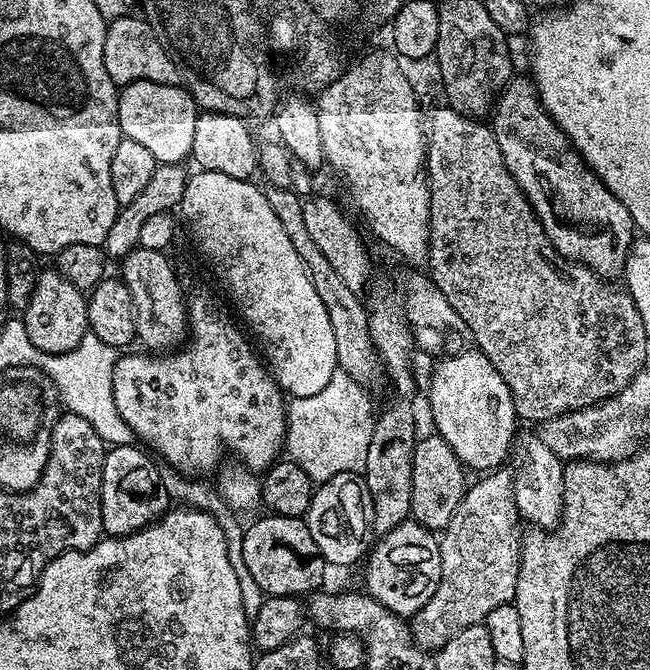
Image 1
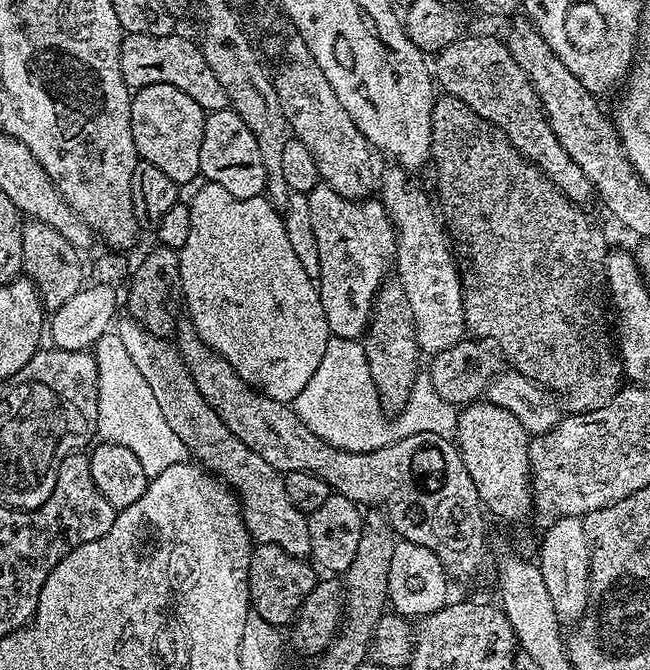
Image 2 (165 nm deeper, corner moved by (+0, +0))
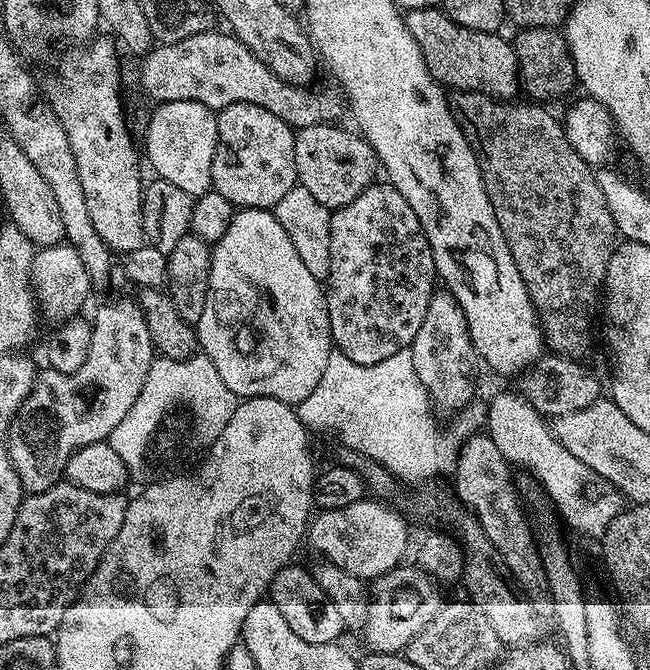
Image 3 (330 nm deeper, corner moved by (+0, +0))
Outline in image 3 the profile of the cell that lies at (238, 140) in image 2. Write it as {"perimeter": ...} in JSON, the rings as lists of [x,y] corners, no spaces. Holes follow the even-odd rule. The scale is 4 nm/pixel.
{"perimeter":[[[246,102],[219,109],[218,142],[212,163],[212,186],[237,209],[272,210],[298,184],[294,166],[296,132],[282,118],[262,106]]]}

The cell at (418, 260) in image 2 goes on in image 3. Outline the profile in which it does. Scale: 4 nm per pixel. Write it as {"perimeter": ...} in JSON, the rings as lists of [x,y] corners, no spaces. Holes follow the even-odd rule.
{"perimeter":[[[447,290],[433,291],[425,317],[410,347],[418,382],[422,382],[429,400],[437,409],[445,408],[448,414],[452,414],[473,399],[472,371],[478,365],[478,357],[468,333],[466,318],[458,302]]]}

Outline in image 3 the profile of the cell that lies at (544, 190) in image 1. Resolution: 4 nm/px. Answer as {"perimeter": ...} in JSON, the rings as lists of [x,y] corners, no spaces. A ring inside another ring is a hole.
{"perimeter":[[[439,7],[414,9],[404,16],[404,25],[417,48],[432,79],[437,84],[448,90],[459,90],[462,92],[481,92],[484,96],[491,96],[493,100],[511,101],[517,91],[521,91],[519,66],[516,64],[515,50],[508,40],[503,40],[503,35],[494,32],[483,32],[482,30],[466,30],[466,26],[458,26]]]}

